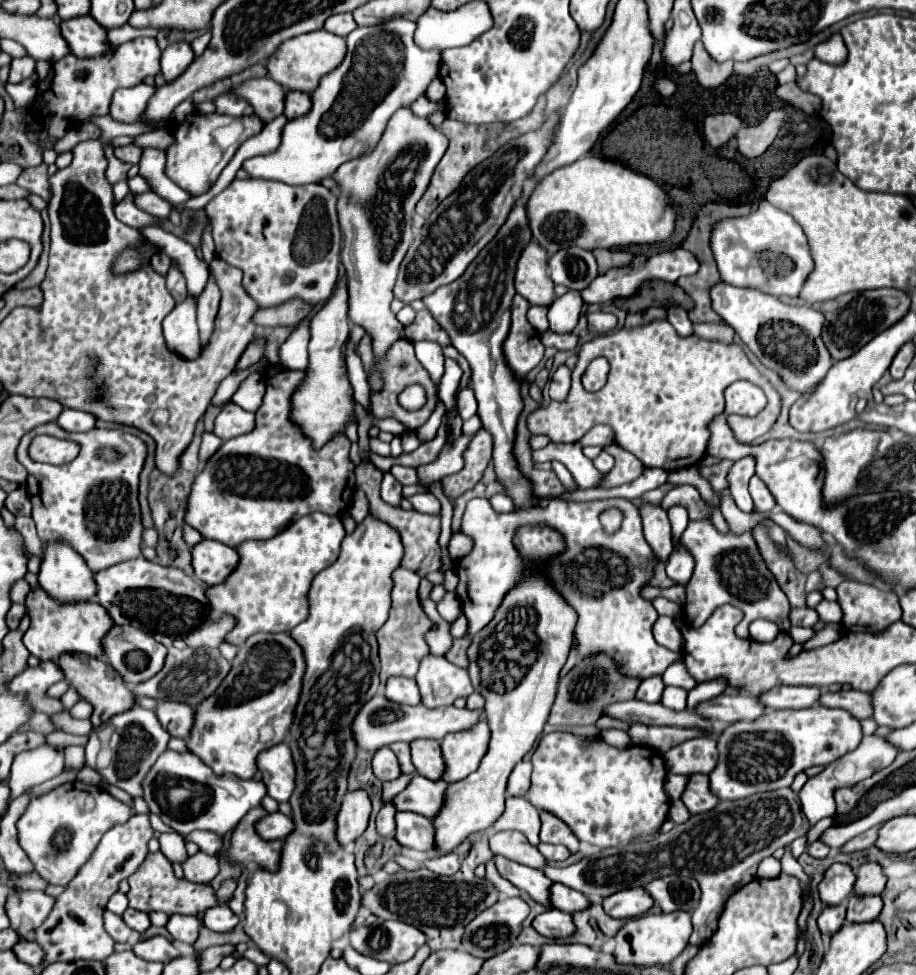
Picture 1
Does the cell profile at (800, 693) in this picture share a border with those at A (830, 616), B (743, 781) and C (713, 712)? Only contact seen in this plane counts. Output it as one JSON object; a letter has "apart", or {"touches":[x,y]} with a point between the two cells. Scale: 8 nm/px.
{"A":"apart","B":{"touches":[791,708]},"C":{"touches":[760,703]}}

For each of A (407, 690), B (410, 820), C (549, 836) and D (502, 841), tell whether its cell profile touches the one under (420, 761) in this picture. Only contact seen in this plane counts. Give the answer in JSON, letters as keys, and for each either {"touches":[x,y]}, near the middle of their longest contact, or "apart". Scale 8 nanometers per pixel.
{"A":"apart","B":"apart","C":"apart","D":"apart"}

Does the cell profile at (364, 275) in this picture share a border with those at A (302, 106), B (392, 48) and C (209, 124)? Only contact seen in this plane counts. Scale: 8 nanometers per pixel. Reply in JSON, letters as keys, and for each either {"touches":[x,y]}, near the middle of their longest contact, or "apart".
{"A":"apart","B":{"touches":[373,145]},"C":"apart"}

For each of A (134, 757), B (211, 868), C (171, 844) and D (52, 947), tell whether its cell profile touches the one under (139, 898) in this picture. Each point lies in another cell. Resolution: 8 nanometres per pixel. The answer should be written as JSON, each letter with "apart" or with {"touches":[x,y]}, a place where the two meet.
{"A":"apart","B":{"touches":[196,882]},"C":{"touches":[165,856]},"D":{"touches":[139,866]}}

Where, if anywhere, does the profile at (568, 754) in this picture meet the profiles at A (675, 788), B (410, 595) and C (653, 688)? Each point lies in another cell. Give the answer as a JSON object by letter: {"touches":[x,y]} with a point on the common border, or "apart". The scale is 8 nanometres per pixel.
{"A":{"touches":[665,789]},"B":"apart","C":"apart"}

